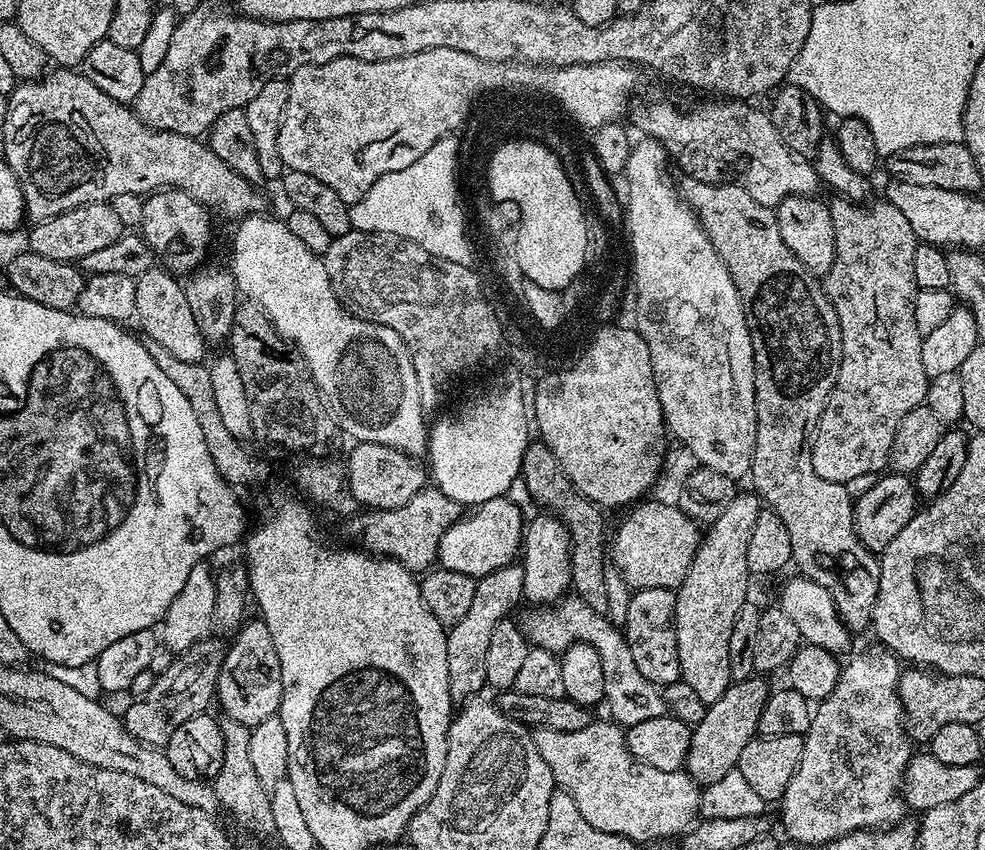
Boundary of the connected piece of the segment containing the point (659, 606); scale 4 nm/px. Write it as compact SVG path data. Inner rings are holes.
M637 588L630 598L630 610L622 626L630 654L638 670L650 682L663 686L680 679L678 638L676 637L676 594L671 588Z

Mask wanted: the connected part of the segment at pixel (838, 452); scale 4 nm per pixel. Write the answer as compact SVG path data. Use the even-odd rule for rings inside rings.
M836 198L828 204L828 209L834 222L834 262L830 270L822 277L824 292L828 301L834 306L838 314L838 326L842 330L842 354L840 355L840 369L836 384L832 387L830 398L826 402L824 412L816 423L816 431L812 433L810 441L812 445L812 461L818 478L826 478L826 482L838 482L847 485L850 478L862 478L862 474L876 476L883 473L889 467L890 446L894 446L894 434L898 430L898 422L910 414L910 410L921 407L928 399L928 381L930 377L926 370L922 370L922 337L918 334L918 326L914 323L914 298L917 294L916 283L914 282L914 250L918 243L914 230L910 230L910 222L906 222L902 210L894 206L887 198L880 200L873 199L871 202L853 202L843 198Z

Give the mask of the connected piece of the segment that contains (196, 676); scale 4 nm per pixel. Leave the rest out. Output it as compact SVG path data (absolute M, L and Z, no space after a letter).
M209 638L199 640L172 658L164 669L159 669L154 686L150 686L150 694L133 699L133 704L122 712L124 729L144 744L167 746L170 734L174 734L182 722L190 722L190 718L209 711L208 703L213 703L216 694L216 678L225 651L219 639Z

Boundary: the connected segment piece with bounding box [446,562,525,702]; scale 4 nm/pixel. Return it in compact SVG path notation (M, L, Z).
M518 562L507 564L494 573L477 579L469 611L447 631L447 680L450 682L450 694L454 702L473 699L481 693L481 689L485 689L486 653L490 646L491 632L518 602L523 601L524 586L525 572L523 565Z

